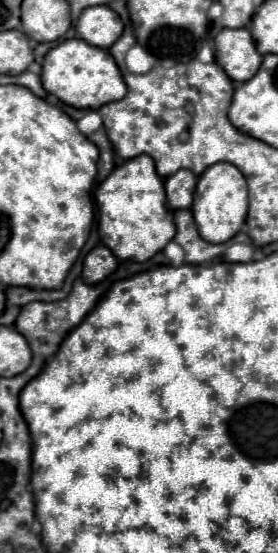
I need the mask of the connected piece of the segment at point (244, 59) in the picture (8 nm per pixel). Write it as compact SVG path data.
M222 29L214 41L216 63L222 65L232 81L244 83L256 75L262 65L262 55L256 51L248 29Z

